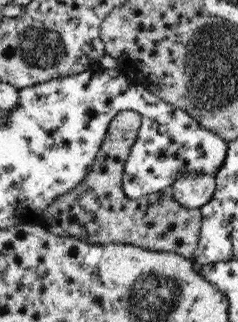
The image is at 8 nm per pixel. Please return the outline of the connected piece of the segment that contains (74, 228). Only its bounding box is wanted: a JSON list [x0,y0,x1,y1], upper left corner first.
[38,110,202,261]

